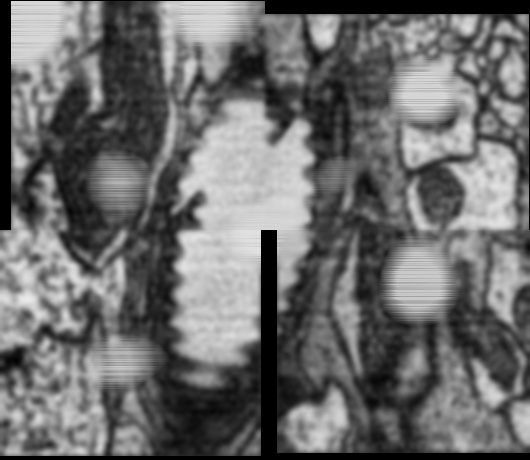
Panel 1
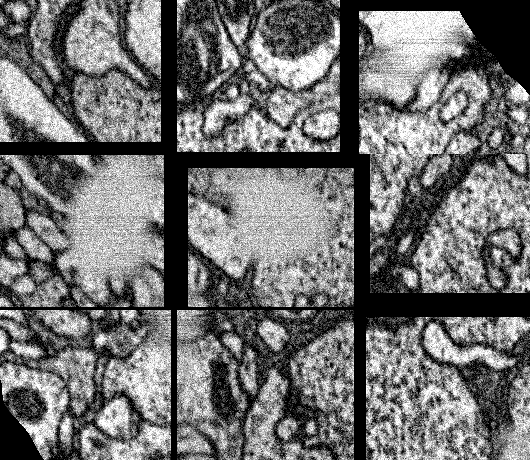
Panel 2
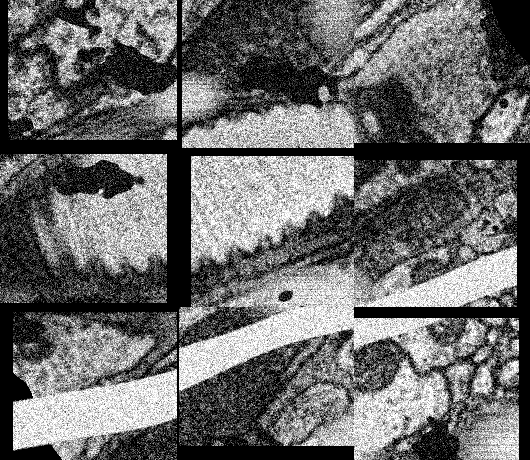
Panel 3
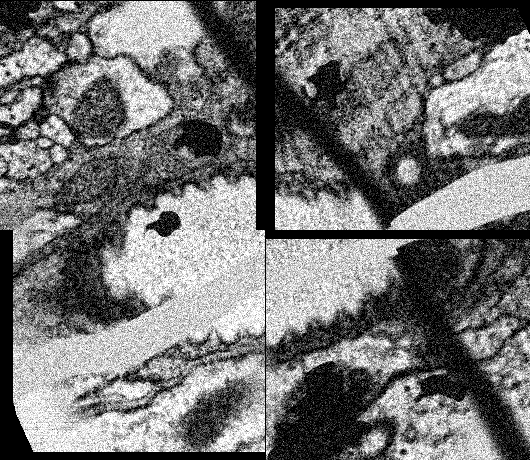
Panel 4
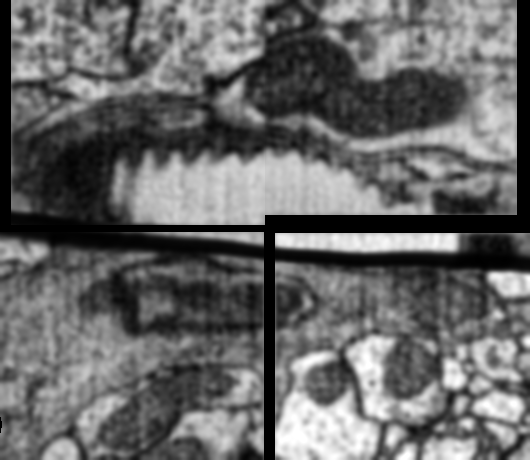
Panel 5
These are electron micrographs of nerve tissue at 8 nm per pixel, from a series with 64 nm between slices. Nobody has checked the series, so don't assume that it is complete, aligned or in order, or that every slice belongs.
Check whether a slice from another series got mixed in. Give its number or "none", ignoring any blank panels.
2

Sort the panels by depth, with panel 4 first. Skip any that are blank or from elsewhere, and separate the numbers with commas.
4, 5, 1, 3

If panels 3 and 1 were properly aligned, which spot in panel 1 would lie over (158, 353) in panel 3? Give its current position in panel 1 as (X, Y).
(345, 378)

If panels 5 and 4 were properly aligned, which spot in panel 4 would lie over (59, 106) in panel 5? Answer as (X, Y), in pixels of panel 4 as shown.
(492, 314)

